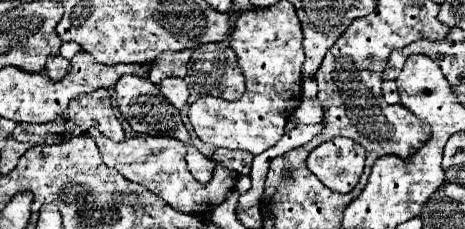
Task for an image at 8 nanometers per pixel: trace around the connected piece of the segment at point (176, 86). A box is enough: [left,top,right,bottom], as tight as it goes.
[159,78,189,110]

